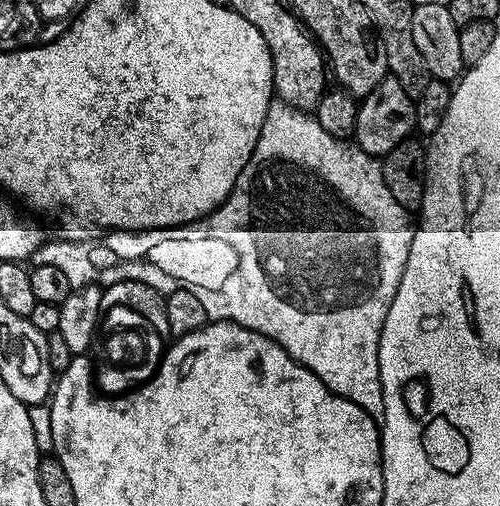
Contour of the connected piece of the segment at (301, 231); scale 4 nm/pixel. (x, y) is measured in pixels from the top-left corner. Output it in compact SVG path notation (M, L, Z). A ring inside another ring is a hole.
M274 99L269 105L265 121L259 134L259 142L253 151L253 157L239 174L233 193L228 196L209 216L197 220L193 224L180 224L178 228L152 228L146 232L115 232L93 234L88 238L61 238L41 245L31 257L32 266L56 266L74 288L86 288L89 284L112 286L122 284L125 280L138 280L154 288L156 292L168 294L175 290L191 290L195 298L207 310L210 321L230 320L233 324L243 326L247 330L255 330L267 338L271 338L295 362L299 362L315 378L319 378L332 392L355 402L373 420L380 421L385 417L383 406L383 390L381 389L381 371L379 370L379 338L383 334L383 322L387 322L387 310L391 310L391 302L395 298L395 290L399 290L399 282L403 278L403 270L407 266L407 254L411 250L415 224L409 221L410 213L399 202L391 198L391 190L387 190L385 169L382 161L371 158L356 143L327 134L323 126L319 126L316 115L300 108Z

